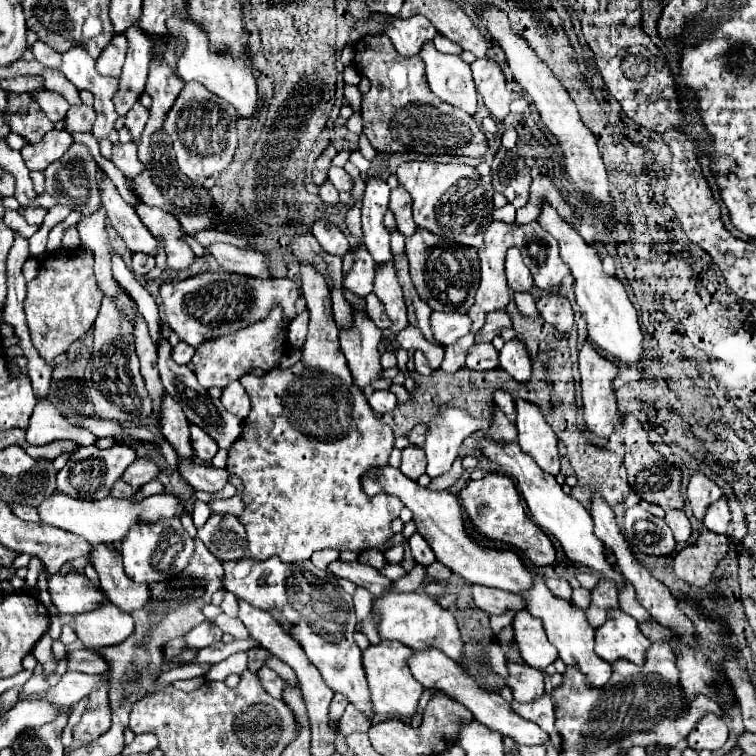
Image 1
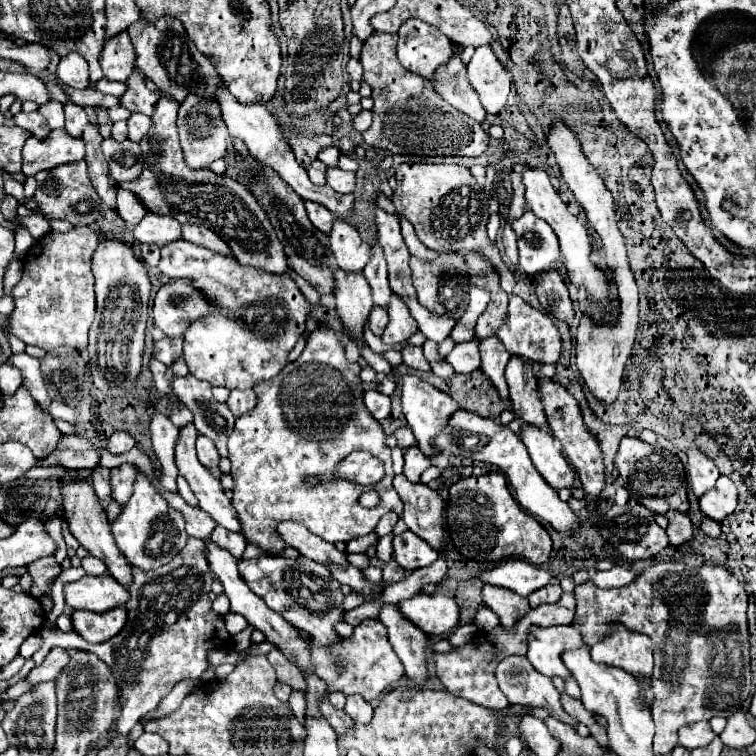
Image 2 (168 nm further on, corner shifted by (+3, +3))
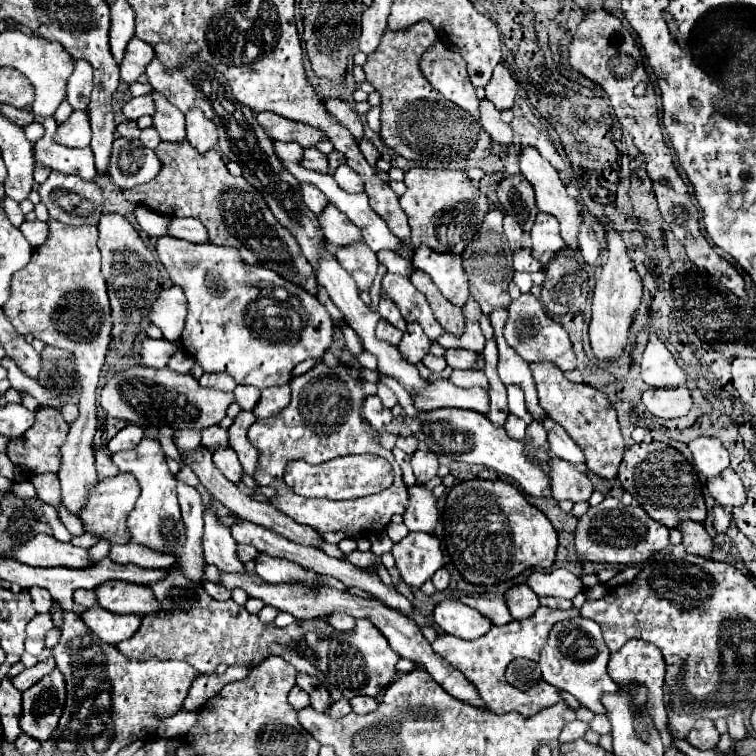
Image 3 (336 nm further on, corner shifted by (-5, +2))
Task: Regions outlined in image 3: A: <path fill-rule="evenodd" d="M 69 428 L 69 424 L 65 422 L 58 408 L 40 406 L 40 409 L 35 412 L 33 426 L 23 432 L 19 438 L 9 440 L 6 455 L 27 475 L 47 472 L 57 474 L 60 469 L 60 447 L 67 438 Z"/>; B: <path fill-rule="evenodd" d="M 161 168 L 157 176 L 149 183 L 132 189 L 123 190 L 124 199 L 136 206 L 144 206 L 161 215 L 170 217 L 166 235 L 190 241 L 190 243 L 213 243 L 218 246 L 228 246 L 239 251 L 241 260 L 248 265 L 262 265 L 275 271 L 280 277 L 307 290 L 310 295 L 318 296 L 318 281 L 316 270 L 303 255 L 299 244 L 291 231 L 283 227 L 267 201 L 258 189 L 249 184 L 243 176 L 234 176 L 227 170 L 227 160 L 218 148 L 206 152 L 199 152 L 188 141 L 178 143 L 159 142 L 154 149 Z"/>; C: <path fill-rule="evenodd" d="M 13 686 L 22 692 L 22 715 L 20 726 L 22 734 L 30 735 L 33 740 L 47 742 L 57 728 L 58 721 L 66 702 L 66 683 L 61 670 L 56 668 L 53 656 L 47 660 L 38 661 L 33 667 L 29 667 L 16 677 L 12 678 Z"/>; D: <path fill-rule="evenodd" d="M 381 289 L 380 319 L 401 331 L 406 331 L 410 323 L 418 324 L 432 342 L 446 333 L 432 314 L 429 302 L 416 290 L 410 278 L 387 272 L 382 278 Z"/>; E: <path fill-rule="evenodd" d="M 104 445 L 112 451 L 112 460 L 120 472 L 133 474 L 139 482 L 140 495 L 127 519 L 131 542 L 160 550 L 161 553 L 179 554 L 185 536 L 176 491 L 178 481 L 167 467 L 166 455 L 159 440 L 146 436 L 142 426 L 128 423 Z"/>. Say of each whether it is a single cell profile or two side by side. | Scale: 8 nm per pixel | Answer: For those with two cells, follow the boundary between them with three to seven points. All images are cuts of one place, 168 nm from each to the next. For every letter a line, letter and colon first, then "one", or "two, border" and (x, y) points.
A: one
B: two, border (170, 217), (193, 216), (206, 230), (209, 241)
C: two, border (56, 669), (50, 670), (31, 686), (21, 691)
D: two, border (382, 294), (388, 297), (398, 308), (407, 324)
E: two, border (145, 435), (133, 447), (113, 453)

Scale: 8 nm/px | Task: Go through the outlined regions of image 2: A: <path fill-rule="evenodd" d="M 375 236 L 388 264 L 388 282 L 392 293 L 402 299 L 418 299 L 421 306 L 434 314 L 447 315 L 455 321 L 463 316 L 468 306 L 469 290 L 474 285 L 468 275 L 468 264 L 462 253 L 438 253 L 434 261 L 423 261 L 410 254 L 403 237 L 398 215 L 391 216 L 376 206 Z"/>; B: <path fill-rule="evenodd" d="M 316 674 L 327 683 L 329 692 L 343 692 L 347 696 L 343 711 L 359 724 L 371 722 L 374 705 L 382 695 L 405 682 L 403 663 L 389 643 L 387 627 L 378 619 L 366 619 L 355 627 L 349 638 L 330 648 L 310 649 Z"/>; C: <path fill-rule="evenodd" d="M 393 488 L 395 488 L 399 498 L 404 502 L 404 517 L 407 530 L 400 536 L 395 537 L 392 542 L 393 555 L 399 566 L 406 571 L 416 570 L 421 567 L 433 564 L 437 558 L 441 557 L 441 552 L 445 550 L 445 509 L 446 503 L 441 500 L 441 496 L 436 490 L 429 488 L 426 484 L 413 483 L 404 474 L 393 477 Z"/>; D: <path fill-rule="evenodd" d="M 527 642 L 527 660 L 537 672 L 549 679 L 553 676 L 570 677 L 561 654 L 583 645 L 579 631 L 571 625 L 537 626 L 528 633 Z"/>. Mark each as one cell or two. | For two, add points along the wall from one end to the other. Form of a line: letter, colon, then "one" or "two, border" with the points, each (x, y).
A: two, border (412, 255), (409, 258), (409, 271), (416, 298)
B: two, border (347, 697), (351, 694), (357, 694), (374, 704)
C: two, border (407, 529), (416, 533), (440, 553)
D: one

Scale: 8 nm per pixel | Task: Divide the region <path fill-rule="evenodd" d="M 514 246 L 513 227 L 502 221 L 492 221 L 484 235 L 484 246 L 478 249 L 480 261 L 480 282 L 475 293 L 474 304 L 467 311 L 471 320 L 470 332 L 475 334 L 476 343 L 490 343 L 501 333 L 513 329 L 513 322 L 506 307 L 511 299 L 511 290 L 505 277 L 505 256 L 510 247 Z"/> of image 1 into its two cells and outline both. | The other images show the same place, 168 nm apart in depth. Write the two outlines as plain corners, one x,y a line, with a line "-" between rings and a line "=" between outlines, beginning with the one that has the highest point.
492,221
490,227
486,229
484,235
484,246
478,249
478,257
480,261
479,277
480,282
475,293
474,304
467,311
471,320
472,334
478,333
480,328
484,326
486,316
490,312
505,309
511,299
511,290
507,284
505,277
505,256
510,247
514,246
513,227
502,221
=
505,309
490,312
486,316
484,326
475,333
476,343
490,343
494,338
501,336
505,330
513,329
513,322

